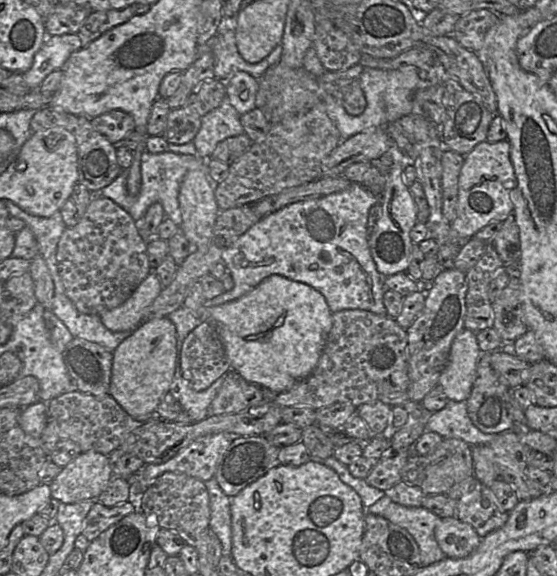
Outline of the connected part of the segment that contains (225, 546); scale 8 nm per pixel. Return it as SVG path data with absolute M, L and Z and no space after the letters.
M215 477L205 481L205 486L209 494L210 528L222 544L223 555L231 555L231 498L223 492Z

